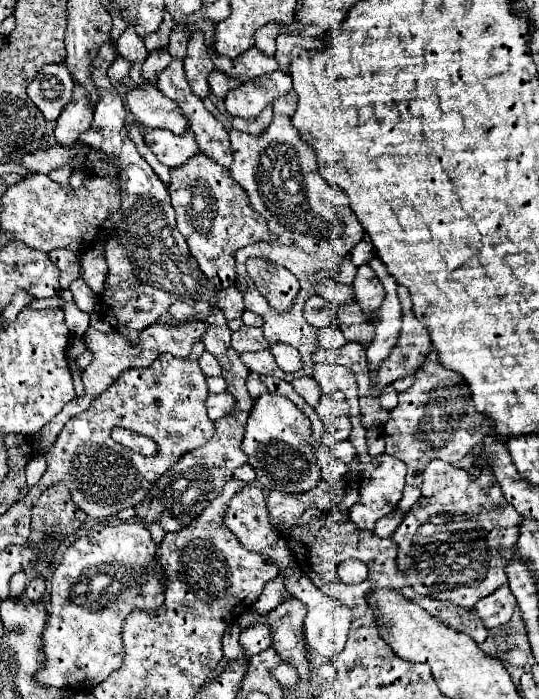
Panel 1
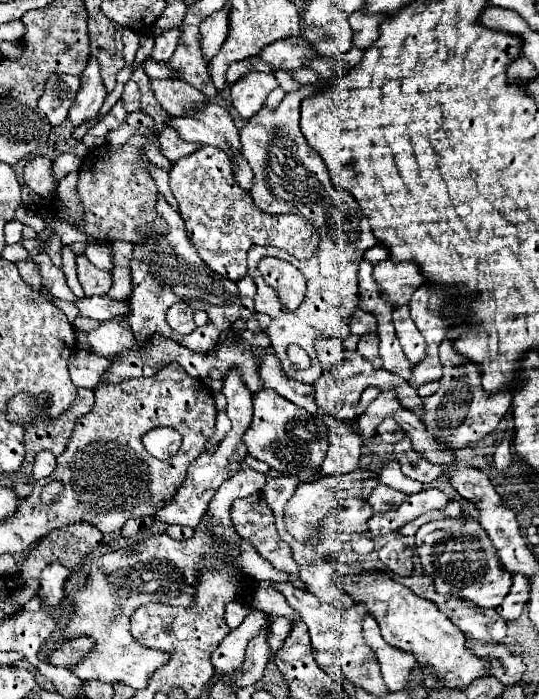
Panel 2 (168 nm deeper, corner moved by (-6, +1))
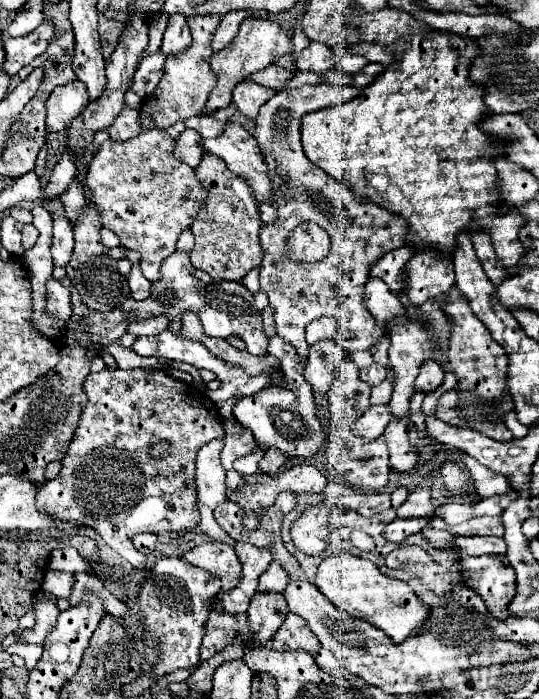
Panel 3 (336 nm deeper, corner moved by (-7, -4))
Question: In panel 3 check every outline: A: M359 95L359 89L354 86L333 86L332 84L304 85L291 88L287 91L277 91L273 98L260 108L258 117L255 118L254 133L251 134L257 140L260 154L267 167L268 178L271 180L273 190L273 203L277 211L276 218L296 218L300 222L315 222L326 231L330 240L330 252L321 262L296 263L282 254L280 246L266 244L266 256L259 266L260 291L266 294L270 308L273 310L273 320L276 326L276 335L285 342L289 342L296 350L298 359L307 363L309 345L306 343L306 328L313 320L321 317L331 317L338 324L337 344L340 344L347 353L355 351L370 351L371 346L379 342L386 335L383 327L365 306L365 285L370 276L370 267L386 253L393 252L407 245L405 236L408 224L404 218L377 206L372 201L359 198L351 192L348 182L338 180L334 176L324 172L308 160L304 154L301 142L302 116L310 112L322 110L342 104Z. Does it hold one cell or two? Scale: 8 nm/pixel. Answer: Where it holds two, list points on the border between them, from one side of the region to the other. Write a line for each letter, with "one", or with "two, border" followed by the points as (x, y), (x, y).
A: one

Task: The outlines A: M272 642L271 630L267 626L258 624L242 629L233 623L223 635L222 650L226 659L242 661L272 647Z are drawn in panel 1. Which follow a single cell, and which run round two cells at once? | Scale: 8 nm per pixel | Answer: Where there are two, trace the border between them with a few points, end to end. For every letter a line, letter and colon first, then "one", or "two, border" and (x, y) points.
A: two, border (242, 629), (238, 635), (238, 643), (249, 657)

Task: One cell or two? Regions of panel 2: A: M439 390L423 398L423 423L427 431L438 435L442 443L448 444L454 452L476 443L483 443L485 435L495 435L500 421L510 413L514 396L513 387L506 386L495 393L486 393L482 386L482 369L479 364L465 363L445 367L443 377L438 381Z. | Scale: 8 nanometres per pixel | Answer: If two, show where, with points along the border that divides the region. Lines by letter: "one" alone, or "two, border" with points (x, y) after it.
A: one

